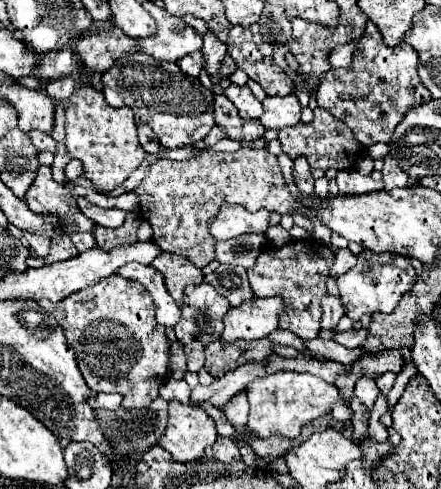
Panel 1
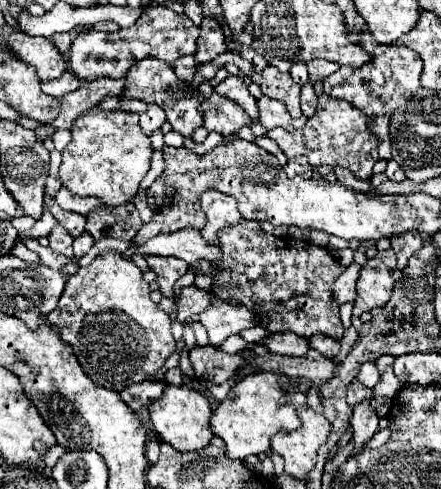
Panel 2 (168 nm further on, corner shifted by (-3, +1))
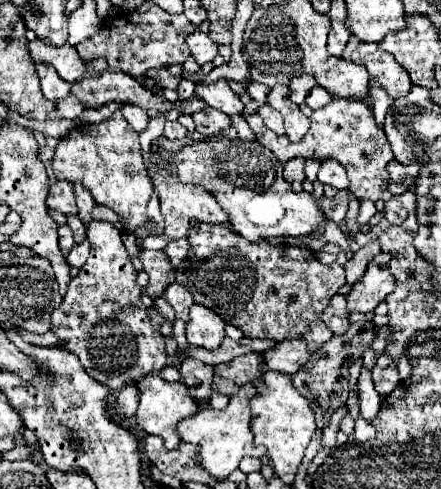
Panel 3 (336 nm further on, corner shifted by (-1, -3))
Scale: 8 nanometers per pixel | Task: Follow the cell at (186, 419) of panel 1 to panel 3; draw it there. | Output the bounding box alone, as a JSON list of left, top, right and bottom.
[136,375,198,449]

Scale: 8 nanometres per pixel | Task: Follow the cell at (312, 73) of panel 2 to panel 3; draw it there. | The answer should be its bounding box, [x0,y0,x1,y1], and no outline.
[290,73,316,105]

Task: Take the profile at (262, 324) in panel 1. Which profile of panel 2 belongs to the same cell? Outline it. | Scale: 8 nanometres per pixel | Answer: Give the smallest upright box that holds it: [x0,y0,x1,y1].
[200,297,254,345]

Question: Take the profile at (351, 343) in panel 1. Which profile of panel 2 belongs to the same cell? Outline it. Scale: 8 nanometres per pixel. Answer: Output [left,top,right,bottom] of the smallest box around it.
[308,333,340,359]

